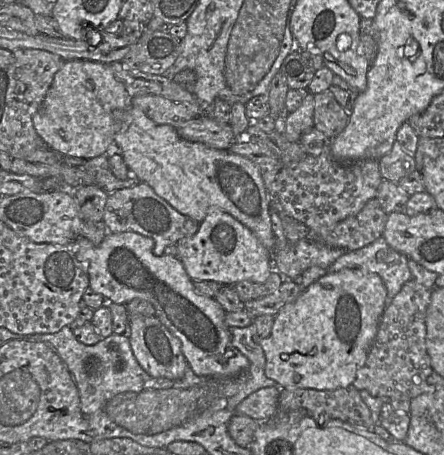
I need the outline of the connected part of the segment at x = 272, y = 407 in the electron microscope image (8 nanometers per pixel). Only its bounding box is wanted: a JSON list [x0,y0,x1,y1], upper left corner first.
[235,387,280,421]

